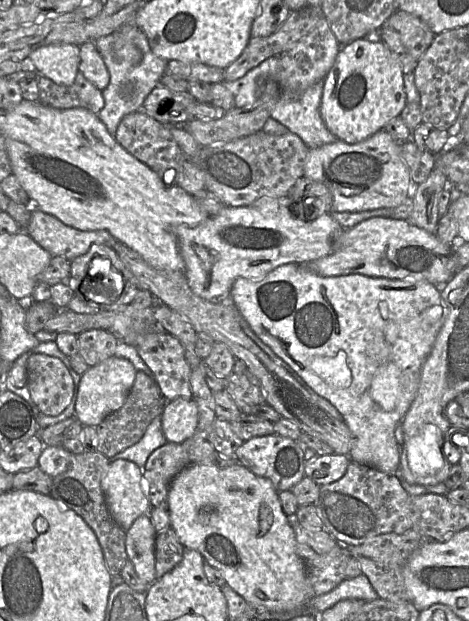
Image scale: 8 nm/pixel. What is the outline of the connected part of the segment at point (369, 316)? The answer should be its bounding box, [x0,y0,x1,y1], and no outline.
[229,264,448,476]

